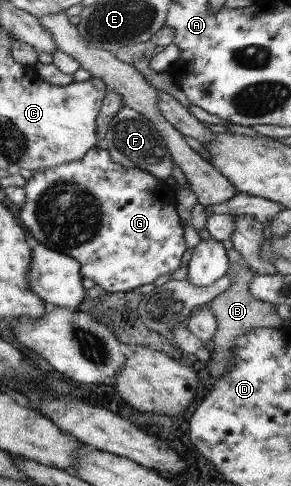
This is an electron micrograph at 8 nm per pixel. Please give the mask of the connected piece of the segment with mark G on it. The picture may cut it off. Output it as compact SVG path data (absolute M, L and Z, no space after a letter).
M106 147L96 148L82 159L40 168L24 184L26 202L20 208L20 221L32 237L52 251L69 255L81 265L81 276L98 283L106 291L132 291L180 269L186 249L184 225L176 203L164 197L166 185L159 177L138 167L126 167L110 156Z

